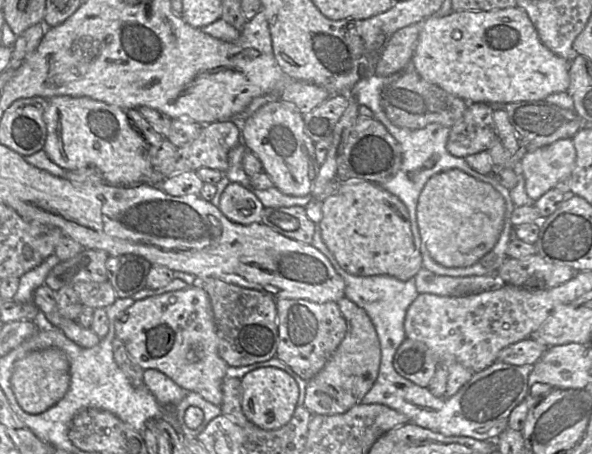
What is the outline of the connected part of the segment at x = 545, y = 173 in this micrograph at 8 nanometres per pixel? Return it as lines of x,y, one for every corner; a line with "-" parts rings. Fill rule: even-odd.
571,138
558,139
535,150
523,151
519,171
525,179
525,190
534,202
574,169
576,150

